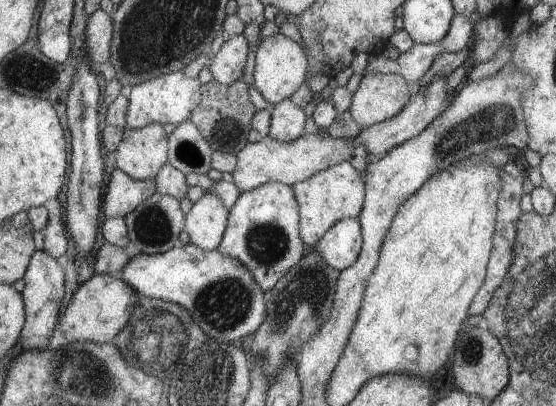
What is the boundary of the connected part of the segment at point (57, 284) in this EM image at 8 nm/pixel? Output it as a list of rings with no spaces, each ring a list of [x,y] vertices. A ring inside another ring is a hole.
[[[43,249],[31,258],[30,268],[26,270],[23,278],[25,287],[21,292],[25,299],[26,320],[25,328],[22,329],[21,337],[24,350],[45,350],[49,348],[49,340],[53,334],[53,328],[57,324],[57,312],[61,310],[61,300],[65,296],[65,284],[63,284],[63,270],[57,264],[55,256]]]

